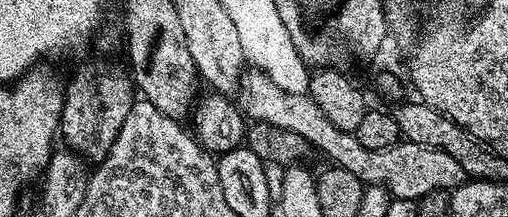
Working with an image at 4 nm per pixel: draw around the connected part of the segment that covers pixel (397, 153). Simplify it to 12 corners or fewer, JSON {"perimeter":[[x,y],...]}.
{"perimeter":[[246,69],[239,109],[303,136],[332,165],[393,198],[467,180],[459,160],[402,140],[363,148],[308,93]]}

